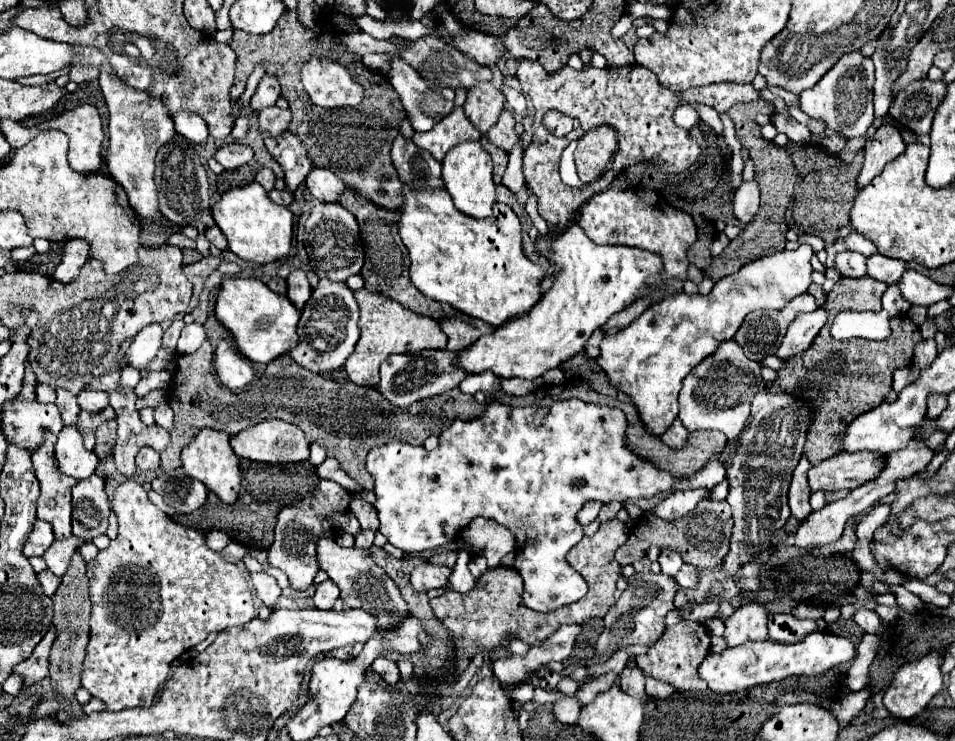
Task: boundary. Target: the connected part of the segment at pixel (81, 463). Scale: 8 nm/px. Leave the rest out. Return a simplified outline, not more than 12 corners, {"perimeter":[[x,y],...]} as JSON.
{"perimeter":[[75,426],[57,436],[59,470],[77,480],[99,464]]}

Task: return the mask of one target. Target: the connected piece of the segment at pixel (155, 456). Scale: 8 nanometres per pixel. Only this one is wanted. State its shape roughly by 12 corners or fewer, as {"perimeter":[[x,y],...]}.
{"perimeter":[[143,446],[137,454],[141,472],[159,468],[159,452]]}

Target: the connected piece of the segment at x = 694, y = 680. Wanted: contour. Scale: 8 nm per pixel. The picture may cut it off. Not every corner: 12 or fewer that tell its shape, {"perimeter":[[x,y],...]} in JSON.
{"perimeter":[[681,620],[637,656],[645,676],[677,690],[707,684],[697,668],[709,632]]}

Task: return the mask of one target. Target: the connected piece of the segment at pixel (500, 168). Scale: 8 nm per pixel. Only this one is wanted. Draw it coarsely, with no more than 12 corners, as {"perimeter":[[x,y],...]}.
{"perimeter":[[483,144],[491,154],[495,170],[495,184],[501,184],[509,154],[495,144]]}

